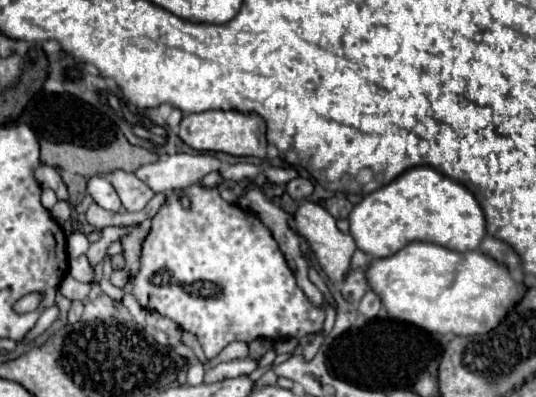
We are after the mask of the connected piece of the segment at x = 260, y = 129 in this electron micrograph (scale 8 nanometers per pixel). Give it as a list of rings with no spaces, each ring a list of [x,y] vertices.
[[[204,111],[184,115],[178,127],[178,137],[196,151],[222,151],[236,157],[266,157],[266,123],[254,113],[244,115],[240,111]]]

